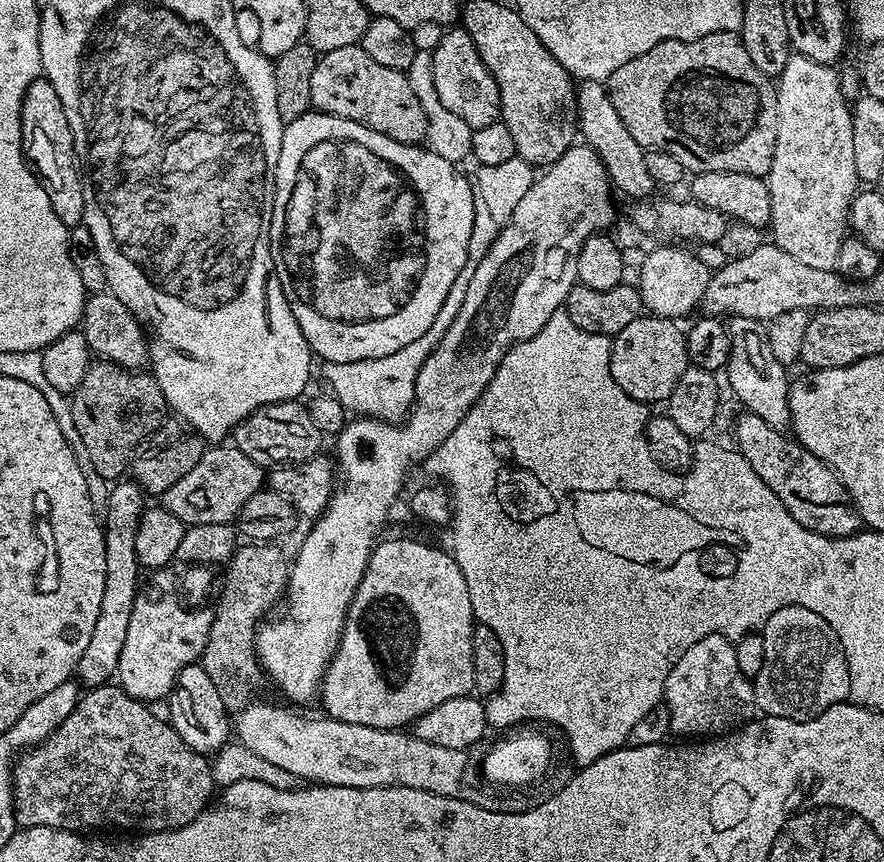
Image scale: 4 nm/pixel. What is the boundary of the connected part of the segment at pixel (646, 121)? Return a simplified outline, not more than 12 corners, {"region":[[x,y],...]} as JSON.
{"region":[[734,32],[606,82],[646,150],[767,177],[776,84]]}

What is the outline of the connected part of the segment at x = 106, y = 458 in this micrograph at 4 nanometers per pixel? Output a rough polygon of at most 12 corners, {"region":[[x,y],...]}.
{"region":[[97,359],[74,429],[109,482],[170,412],[155,376]]}

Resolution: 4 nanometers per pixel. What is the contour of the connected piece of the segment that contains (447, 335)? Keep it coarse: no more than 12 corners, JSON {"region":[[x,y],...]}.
{"region":[[590,145],[533,179],[402,422],[352,418],[342,483],[256,656],[317,699],[404,475],[577,283],[616,216]]}

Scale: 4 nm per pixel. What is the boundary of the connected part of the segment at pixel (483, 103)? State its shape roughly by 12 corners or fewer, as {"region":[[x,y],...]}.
{"region":[[470,34],[432,53],[442,106],[478,129],[500,120],[498,82]]}

